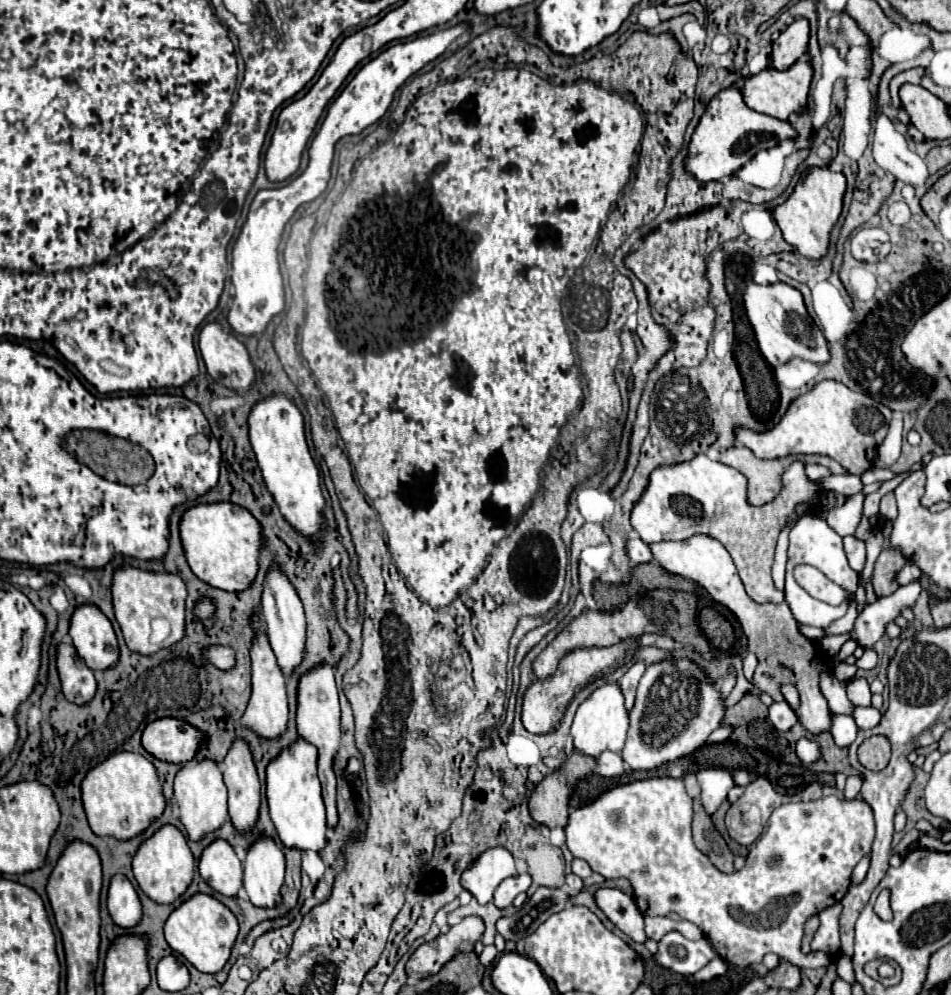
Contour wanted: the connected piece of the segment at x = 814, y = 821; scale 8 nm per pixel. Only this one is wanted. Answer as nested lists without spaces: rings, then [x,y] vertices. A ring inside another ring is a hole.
[[[653,777],[613,787],[593,803],[571,811],[565,835],[573,857],[587,861],[595,873],[605,879],[627,877],[631,881],[635,903],[643,915],[669,915],[673,911],[681,919],[693,921],[701,931],[705,931],[723,961],[749,967],[753,963],[761,963],[767,953],[775,953],[799,969],[827,967],[831,963],[827,955],[801,953],[805,921],[843,899],[851,883],[851,871],[861,857],[871,853],[875,839],[871,807],[867,807],[863,799],[839,801],[833,795],[809,803],[781,805],[771,813],[763,835],[751,845],[747,865],[729,875],[717,871],[707,855],[695,847],[691,839],[691,819],[693,807],[683,779]]]

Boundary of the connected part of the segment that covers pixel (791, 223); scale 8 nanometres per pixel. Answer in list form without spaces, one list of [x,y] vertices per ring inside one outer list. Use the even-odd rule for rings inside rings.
[[[813,167],[809,175],[799,179],[791,197],[775,207],[773,217],[783,231],[783,237],[789,245],[793,245],[807,259],[821,259],[829,251],[829,235],[833,225],[837,223],[843,209],[843,195],[847,191],[847,181],[843,173],[833,173],[829,169]]]

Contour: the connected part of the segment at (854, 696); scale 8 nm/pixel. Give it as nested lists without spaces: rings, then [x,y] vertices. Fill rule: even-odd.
[[[851,679],[847,683],[847,697],[851,699],[851,703],[855,707],[869,707],[871,705],[871,691],[869,691],[869,683],[865,679]]]

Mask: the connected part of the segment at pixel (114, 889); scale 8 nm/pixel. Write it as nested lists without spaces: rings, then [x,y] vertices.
[[[115,875],[111,879],[107,907],[109,907],[109,915],[111,915],[113,923],[123,929],[131,929],[131,927],[139,925],[139,921],[143,917],[137,891],[133,889],[131,881],[125,875]]]

